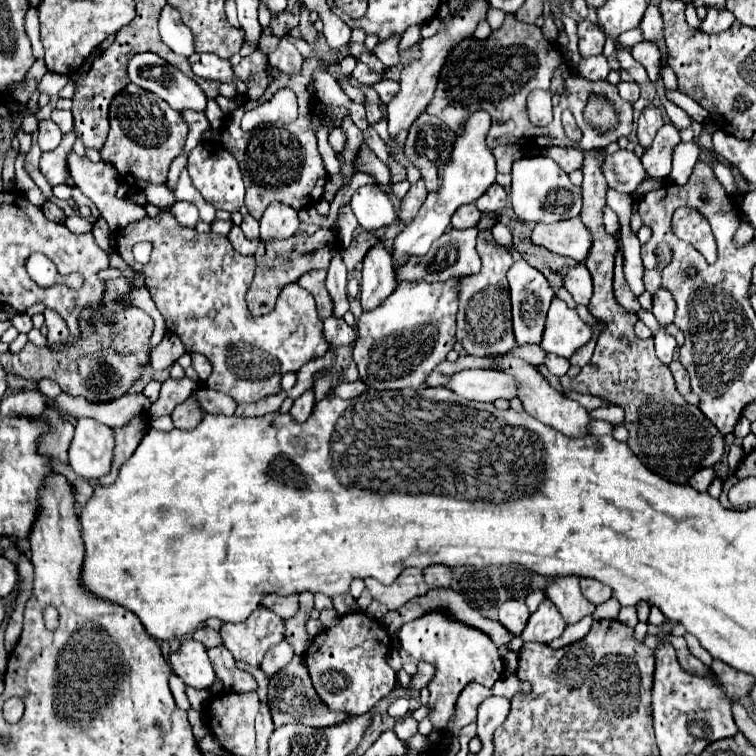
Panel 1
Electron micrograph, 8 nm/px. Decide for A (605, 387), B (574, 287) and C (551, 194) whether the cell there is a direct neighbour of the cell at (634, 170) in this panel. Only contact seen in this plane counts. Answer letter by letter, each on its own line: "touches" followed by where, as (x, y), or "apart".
A: touches (603, 173)
B: apart
C: apart

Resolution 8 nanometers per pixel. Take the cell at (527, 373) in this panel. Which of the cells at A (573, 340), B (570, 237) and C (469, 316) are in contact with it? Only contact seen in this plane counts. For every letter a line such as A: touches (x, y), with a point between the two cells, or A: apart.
A: apart
B: apart
C: touches (499, 354)

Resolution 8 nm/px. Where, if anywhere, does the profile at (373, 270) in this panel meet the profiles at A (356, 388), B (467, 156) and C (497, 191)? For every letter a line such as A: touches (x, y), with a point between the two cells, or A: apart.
A: apart
B: touches (392, 264)
C: apart

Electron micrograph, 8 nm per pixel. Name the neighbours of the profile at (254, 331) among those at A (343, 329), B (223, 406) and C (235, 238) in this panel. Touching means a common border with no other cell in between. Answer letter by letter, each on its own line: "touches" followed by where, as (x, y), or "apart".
A: touches (324, 337)
B: touches (221, 391)
C: touches (235, 249)

